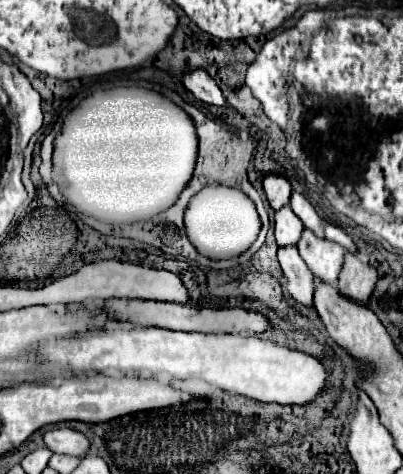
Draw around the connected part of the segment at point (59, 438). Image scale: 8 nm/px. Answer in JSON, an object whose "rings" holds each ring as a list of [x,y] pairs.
{"rings":[[[53,428],[43,434],[45,446],[55,454],[75,454],[83,456],[89,450],[89,440],[71,428]]]}

